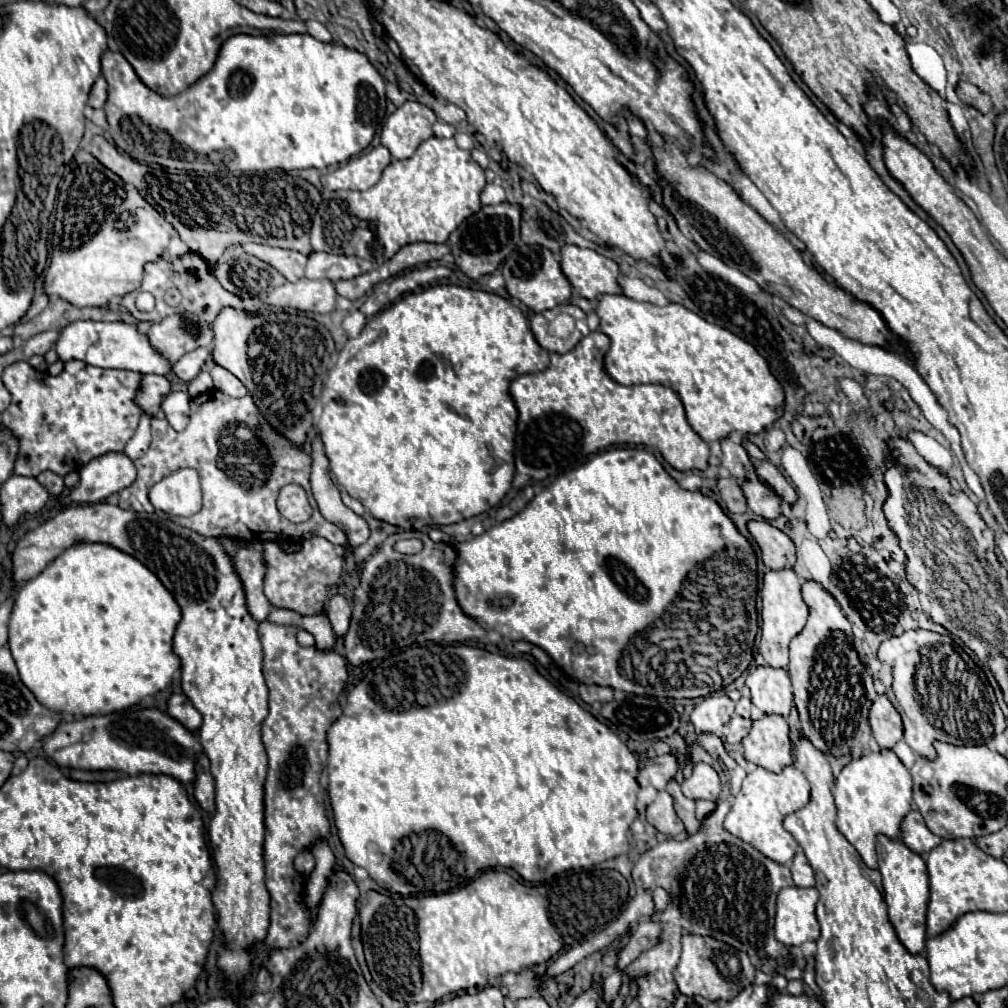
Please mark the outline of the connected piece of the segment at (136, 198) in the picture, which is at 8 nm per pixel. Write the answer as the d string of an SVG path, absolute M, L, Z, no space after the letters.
M78 150L70 164L66 178L60 184L60 196L56 202L56 222L52 238L52 262L48 268L44 290L46 294L58 294L74 306L106 306L112 298L124 296L136 290L142 282L142 272L148 262L156 262L164 254L170 238L176 234L174 226L158 214L134 186L126 186L120 176L102 166L90 152Z

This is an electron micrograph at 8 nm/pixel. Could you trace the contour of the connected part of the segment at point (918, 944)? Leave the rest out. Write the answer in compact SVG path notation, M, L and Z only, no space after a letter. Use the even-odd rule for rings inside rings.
M886 836L876 838L878 852L878 870L882 874L888 916L896 930L898 940L910 954L920 954L926 948L926 908L928 908L928 870L922 856L914 854L900 840L890 840Z

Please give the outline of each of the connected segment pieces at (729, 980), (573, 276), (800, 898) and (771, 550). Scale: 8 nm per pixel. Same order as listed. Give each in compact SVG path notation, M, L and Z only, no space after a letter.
M684 936L682 958L674 970L674 980L678 984L678 990L686 996L702 996L712 1002L728 1002L740 992L740 986L748 986L754 982L754 972L756 970L748 954L738 952L732 946L726 946L724 942L718 942L714 938Z
M564 246L560 254L562 272L580 296L594 302L602 294L622 294L622 272L612 258L578 246Z
M790 886L780 890L776 902L776 938L786 946L802 946L804 942L818 940L820 924L816 920L818 904L816 888Z
M750 522L748 530L762 548L764 564L770 570L784 570L796 564L796 546L782 530L768 522Z

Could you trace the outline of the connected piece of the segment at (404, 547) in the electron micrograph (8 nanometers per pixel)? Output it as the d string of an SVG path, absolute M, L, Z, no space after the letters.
M398 540L396 550L402 554L418 554L422 550L422 542L420 540Z

